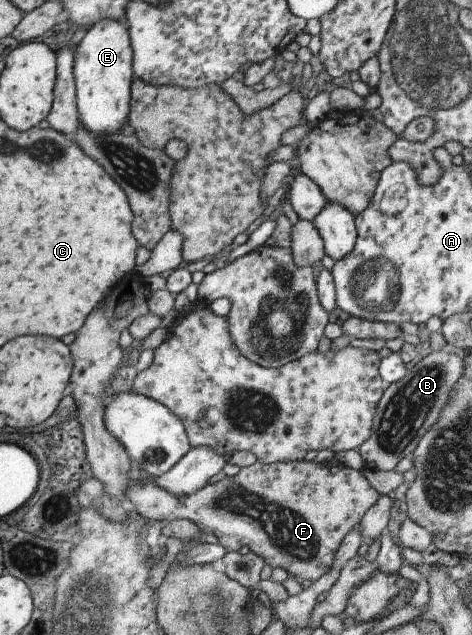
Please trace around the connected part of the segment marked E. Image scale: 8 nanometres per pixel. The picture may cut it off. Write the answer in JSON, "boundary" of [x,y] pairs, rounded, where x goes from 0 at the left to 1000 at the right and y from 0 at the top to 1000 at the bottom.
{"boundary":[[[212,30],[184,47],[159,77],[157,129],[165,183],[180,202],[203,211],[265,203],[275,176],[275,137],[286,124],[282,80],[269,38],[261,31]]]}

